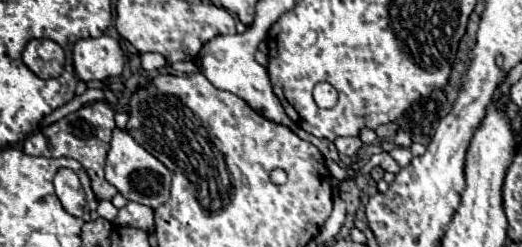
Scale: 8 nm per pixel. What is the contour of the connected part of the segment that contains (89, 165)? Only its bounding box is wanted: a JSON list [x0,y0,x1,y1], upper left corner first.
[24,100,118,200]

